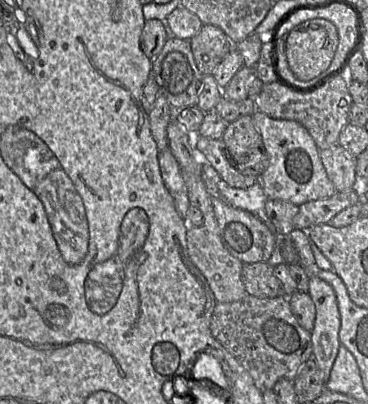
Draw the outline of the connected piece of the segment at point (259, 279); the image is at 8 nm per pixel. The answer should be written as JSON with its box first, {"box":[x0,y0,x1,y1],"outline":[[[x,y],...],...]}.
{"box":[241,262,283,298],"outline":[[[267,262],[243,263],[241,280],[246,292],[257,298],[283,296],[280,281],[274,275],[274,267]]]}

